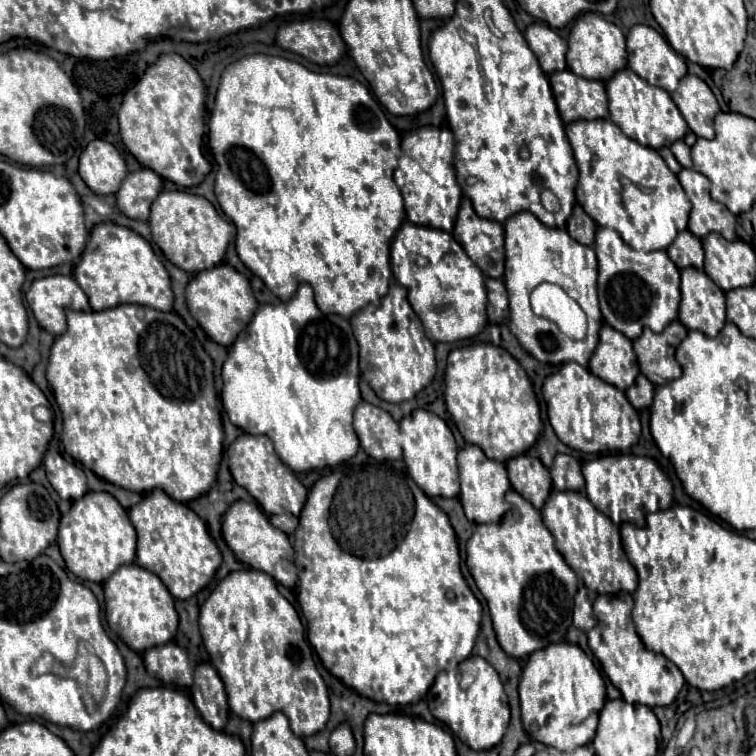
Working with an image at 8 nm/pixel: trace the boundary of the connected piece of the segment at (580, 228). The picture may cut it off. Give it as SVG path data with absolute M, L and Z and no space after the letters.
M580 204L574 206L574 222L576 222L576 240L580 244L594 244L594 232L596 232L596 224L594 220L580 208Z

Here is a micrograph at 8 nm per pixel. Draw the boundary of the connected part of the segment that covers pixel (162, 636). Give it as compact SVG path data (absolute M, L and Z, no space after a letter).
M138 564L120 566L104 582L104 596L106 596L104 600L106 622L110 630L114 630L134 652L144 652L152 646L166 644L174 638L178 630L178 614L174 610L174 598L156 574L140 568Z

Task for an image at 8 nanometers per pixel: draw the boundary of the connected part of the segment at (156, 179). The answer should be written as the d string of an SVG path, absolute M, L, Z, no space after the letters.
M142 168L130 174L116 192L118 208L128 218L146 222L150 216L150 204L152 200L156 200L160 190L162 190L162 178L156 172Z

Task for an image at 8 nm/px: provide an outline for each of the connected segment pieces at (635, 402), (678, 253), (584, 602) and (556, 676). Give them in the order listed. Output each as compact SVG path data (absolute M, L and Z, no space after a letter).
M640 374L636 378L636 382L626 390L626 396L628 396L628 402L636 410L648 408L648 406L652 406L652 400L654 400L654 384L646 376Z
M684 230L680 232L680 236L668 246L668 256L670 260L682 270L682 268L696 268L702 270L702 262L704 262L704 250L702 250L702 242L698 236L694 236L692 232Z
M582 586L574 596L574 626L588 632L594 628L596 620L592 618L592 604L598 594L590 592L586 586Z
M558 642L534 652L524 664L518 692L522 724L532 740L562 752L592 742L600 708L606 702L606 686L596 664L580 650L580 646Z

